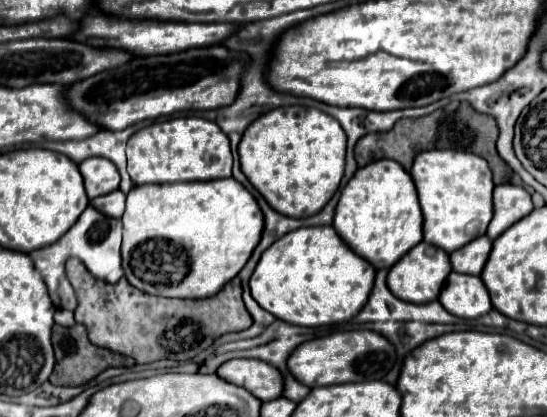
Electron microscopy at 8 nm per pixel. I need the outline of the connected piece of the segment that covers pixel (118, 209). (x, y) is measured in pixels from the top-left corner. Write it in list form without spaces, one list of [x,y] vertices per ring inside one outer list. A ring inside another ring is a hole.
[[[121,189],[109,193],[109,195],[101,195],[99,199],[93,199],[91,205],[95,205],[95,209],[103,211],[105,215],[111,215],[111,217],[123,217],[123,211],[125,211],[125,193]]]

